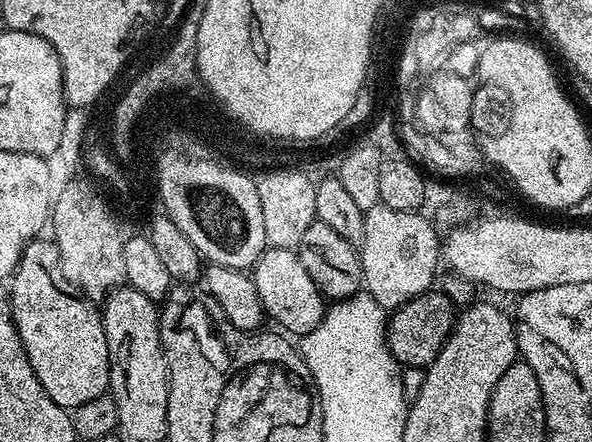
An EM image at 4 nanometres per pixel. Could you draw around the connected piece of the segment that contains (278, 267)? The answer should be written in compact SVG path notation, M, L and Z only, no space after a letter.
M268 247L262 252L261 259L253 265L252 276L267 318L271 322L274 320L279 330L287 329L282 331L295 333L295 338L301 339L308 331L320 327L328 305L312 275L308 275L308 267L304 267L294 249Z

